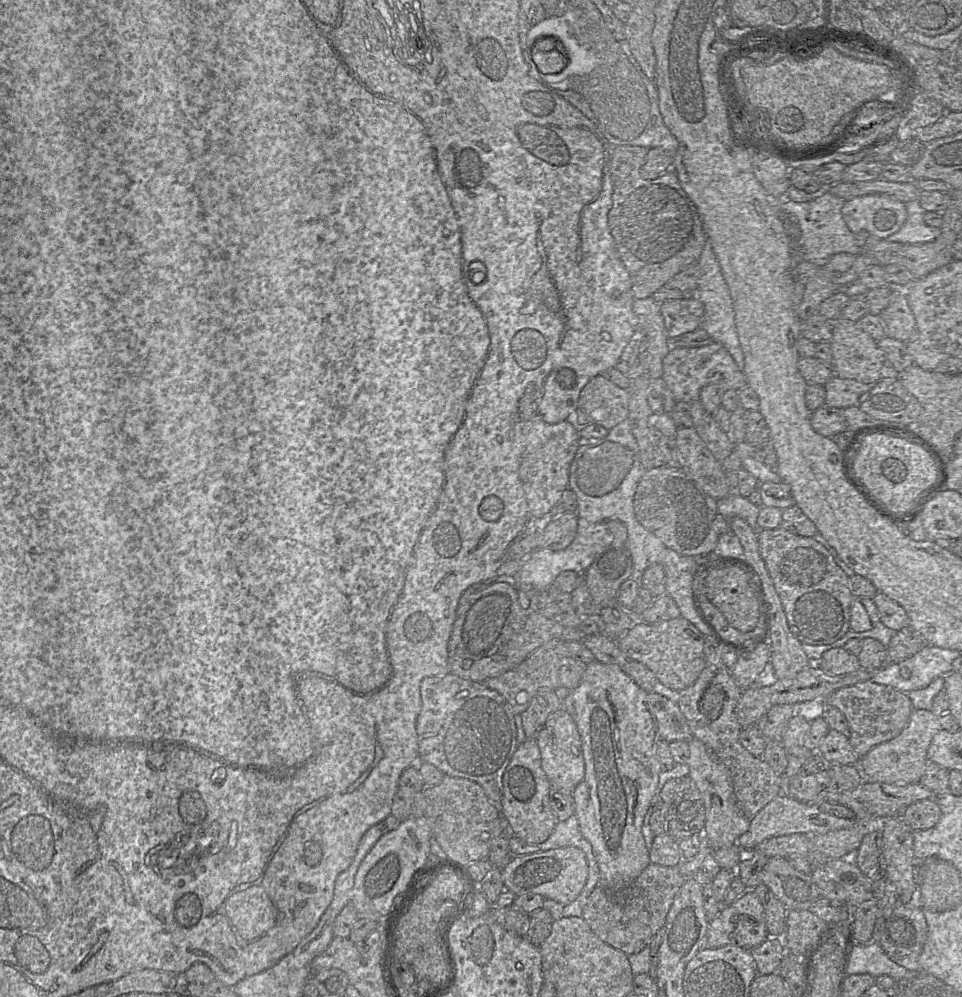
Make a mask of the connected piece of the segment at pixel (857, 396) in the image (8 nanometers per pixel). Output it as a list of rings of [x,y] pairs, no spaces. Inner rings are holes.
[[[832,376],[824,385],[826,392],[824,406],[840,409],[858,406],[872,386],[856,380]]]

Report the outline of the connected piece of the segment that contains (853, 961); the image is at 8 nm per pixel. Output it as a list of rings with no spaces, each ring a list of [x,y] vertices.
[[[871,941],[853,946],[846,979],[853,974],[870,974],[873,977],[888,975],[898,981],[910,977],[913,973],[891,960],[878,942]]]

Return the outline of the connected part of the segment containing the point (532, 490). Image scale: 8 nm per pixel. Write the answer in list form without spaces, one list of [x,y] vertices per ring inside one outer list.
[[[520,417],[522,420],[523,453],[519,477],[523,485],[530,515],[541,518],[549,513],[569,489],[571,463],[580,446],[579,429],[572,422],[545,423],[541,417]]]

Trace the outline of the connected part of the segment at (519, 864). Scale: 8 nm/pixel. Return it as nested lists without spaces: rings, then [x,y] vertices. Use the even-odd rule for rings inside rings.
[[[573,846],[513,856],[501,869],[504,888],[516,896],[539,894],[564,906],[572,903],[582,892],[588,878],[584,852]]]

